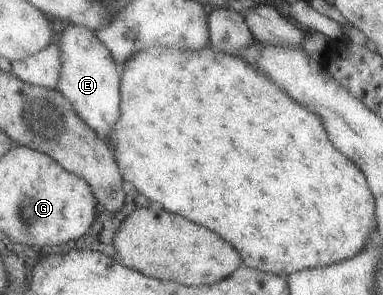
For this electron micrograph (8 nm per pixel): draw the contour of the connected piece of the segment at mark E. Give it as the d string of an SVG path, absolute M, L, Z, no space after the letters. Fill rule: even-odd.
M65 23L60 25L58 40L56 41L62 51L63 66L60 72L60 82L58 90L72 101L76 112L96 130L96 134L106 138L111 138L111 131L114 130L117 122L120 120L121 111L121 85L123 75L121 74L121 66L112 56L111 50L96 36L95 31L88 27L77 25L74 23Z

